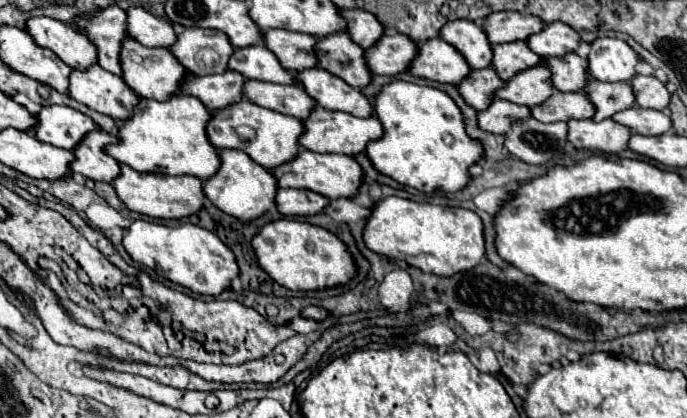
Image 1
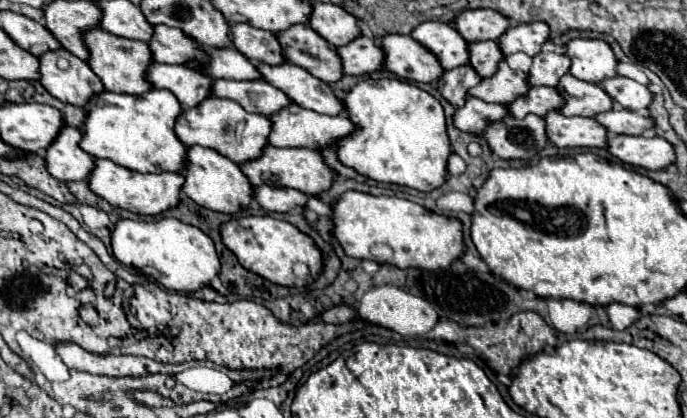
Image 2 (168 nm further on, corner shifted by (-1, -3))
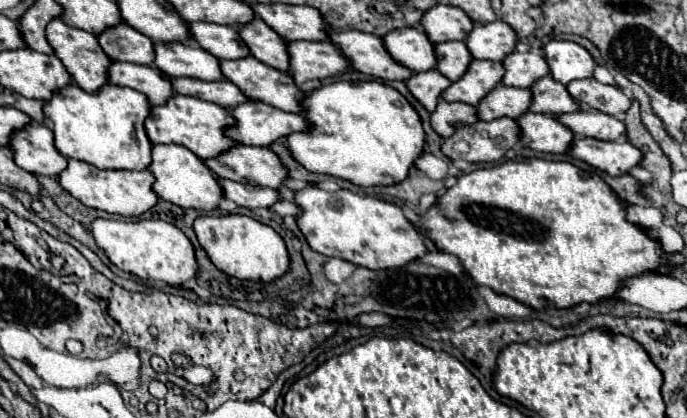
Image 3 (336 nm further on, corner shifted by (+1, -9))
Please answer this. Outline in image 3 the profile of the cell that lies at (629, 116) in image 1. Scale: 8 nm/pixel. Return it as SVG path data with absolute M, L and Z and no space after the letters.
M568 112L564 116L554 116L560 124L564 124L574 136L592 136L598 140L620 140L626 134L622 120L602 114L602 112Z

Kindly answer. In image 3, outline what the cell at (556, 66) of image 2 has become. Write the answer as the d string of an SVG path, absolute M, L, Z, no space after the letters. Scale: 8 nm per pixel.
M510 52L502 60L504 66L504 76L502 84L504 86L516 86L516 88L530 88L532 82L548 74L548 64L544 62L542 56L534 52Z

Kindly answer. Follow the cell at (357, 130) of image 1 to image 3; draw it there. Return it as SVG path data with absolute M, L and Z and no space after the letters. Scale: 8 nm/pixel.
M256 100L238 104L230 112L236 124L232 124L232 128L224 128L224 132L228 132L228 136L240 144L268 146L278 138L308 128L302 114L284 112Z

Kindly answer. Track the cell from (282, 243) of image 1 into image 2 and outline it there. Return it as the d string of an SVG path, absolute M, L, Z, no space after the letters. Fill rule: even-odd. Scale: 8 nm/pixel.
M246 216L246 218L230 220L222 226L222 240L238 256L244 268L280 286L304 288L310 284L310 280L316 280L324 270L322 250L316 246L316 242L306 232L298 230L294 224L276 220L272 216ZM296 262L304 262L310 268L310 280L298 280L294 276L292 266Z

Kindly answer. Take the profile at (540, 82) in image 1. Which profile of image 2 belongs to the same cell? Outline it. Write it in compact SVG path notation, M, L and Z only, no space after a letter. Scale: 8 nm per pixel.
M500 62L498 72L492 78L484 78L478 86L470 88L468 94L484 102L506 104L526 94L526 90L530 90L530 84L526 82L526 72L514 72L506 62Z

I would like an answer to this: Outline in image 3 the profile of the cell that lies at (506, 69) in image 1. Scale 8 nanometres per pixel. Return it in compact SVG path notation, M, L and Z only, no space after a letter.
M464 42L434 44L434 52L436 52L436 58L438 58L436 60L436 70L452 82L458 80L466 72L466 68L472 60Z

